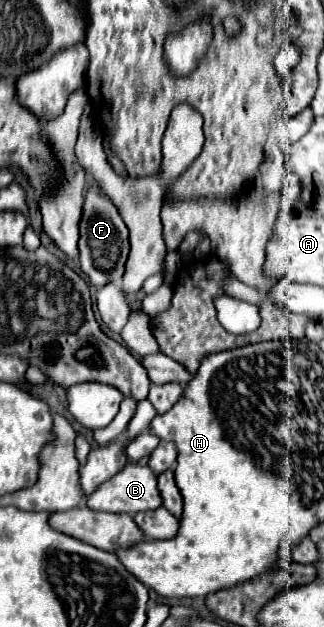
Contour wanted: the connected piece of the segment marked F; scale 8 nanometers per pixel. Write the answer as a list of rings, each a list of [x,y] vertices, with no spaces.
[[[95,181],[89,183],[87,195],[85,195],[85,207],[83,207],[83,219],[81,219],[81,239],[79,239],[79,251],[81,251],[81,269],[87,273],[89,281],[101,289],[107,283],[119,283],[125,273],[125,263],[129,255],[129,229],[119,213],[119,209],[99,195]]]

